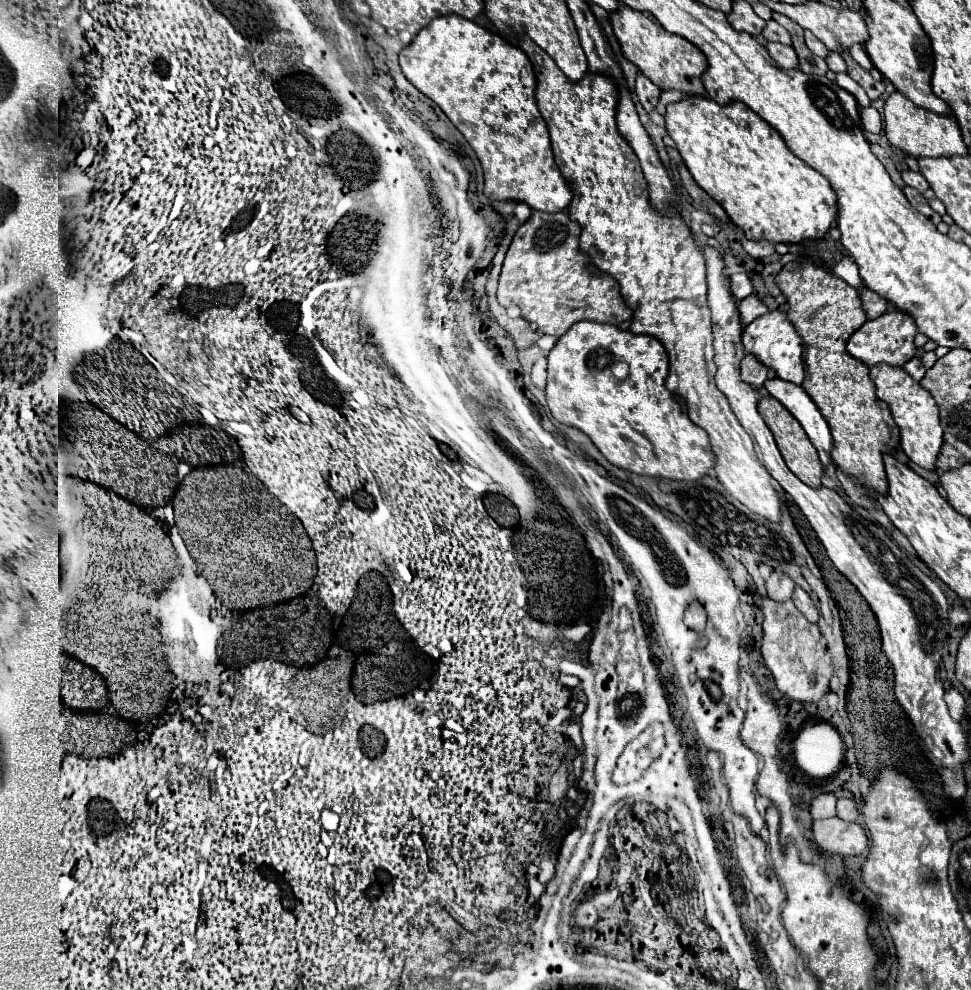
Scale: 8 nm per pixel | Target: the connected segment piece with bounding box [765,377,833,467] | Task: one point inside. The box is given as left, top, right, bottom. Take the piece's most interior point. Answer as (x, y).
(794, 397)

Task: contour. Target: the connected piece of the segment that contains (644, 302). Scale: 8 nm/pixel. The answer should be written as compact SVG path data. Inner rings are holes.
M527 35L519 37L517 43L533 63L537 75L537 107L541 117L547 123L553 155L559 171L571 181L573 201L569 203L569 217L581 225L581 241L579 247L583 253L591 257L591 261L611 277L617 279L621 287L621 295L625 303L633 309L631 331L657 337L669 355L669 377L665 381L667 389L681 395L687 401L689 419L707 431L711 451L715 453L715 473L723 487L739 499L745 507L761 517L777 523L779 521L779 497L777 489L771 485L771 475L763 467L763 463L755 457L751 437L741 429L735 419L725 395L715 385L715 363L713 363L713 333L711 333L711 313L707 307L707 281L705 281L705 259L701 249L697 247L689 225L683 221L677 209L671 209L671 219L665 219L663 213L651 207L647 181L635 157L631 145L623 139L617 129L617 99L619 87L613 77L595 73L593 77L583 77L581 81L571 81L565 73L555 65L555 61L537 47Z

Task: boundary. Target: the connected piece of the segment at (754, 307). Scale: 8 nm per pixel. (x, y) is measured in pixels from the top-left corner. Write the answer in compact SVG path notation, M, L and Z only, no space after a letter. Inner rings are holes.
M749 295L749 297L745 297L745 299L741 301L741 305L739 305L739 313L741 313L743 323L749 325L753 319L757 319L757 317L763 315L763 313L767 313L767 307L765 307L755 295Z

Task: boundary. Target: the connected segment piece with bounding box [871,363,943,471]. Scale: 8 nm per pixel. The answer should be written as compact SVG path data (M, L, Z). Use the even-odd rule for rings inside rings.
M887 363L871 367L871 379L877 387L877 397L889 405L889 411L901 431L901 449L905 455L919 467L927 471L937 469L937 453L943 443L943 429L939 423L939 409L935 399L907 373L903 373L903 367L891 367Z

